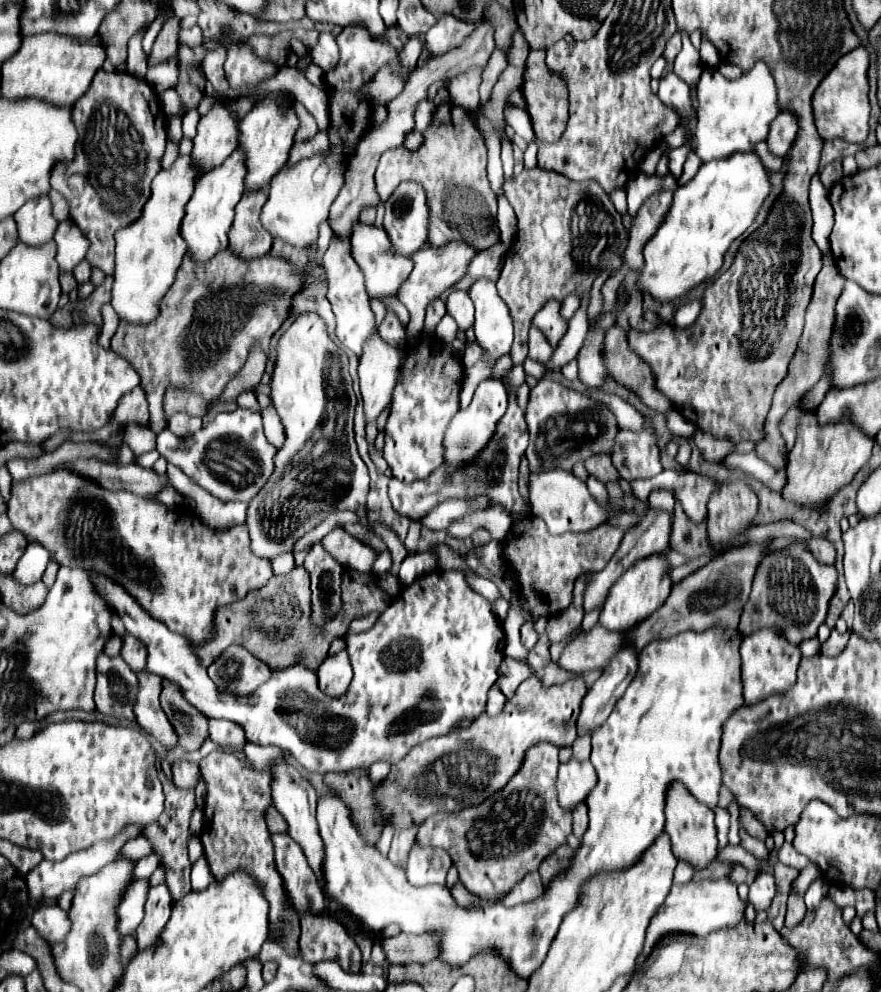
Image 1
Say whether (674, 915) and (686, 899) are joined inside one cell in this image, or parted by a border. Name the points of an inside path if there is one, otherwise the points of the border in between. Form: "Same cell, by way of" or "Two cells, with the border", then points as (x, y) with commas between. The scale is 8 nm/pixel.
Same cell, by way of (683, 908)

